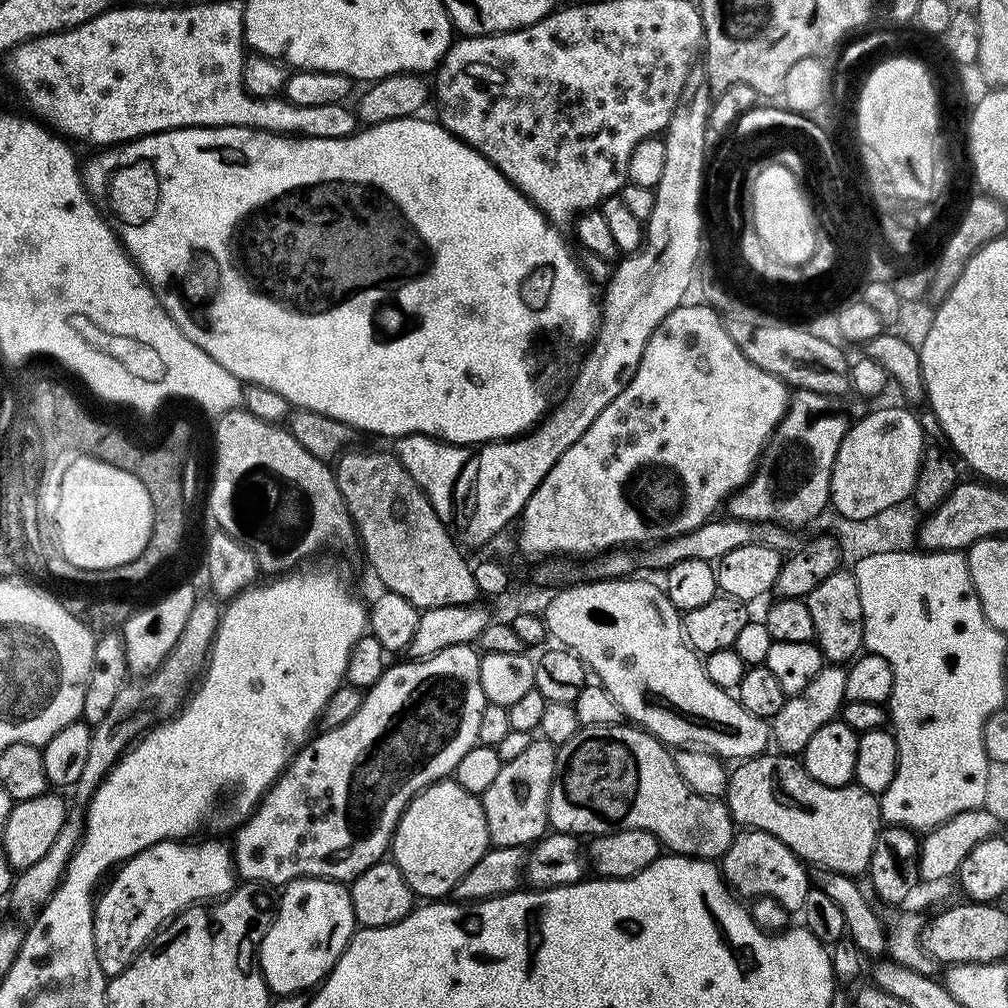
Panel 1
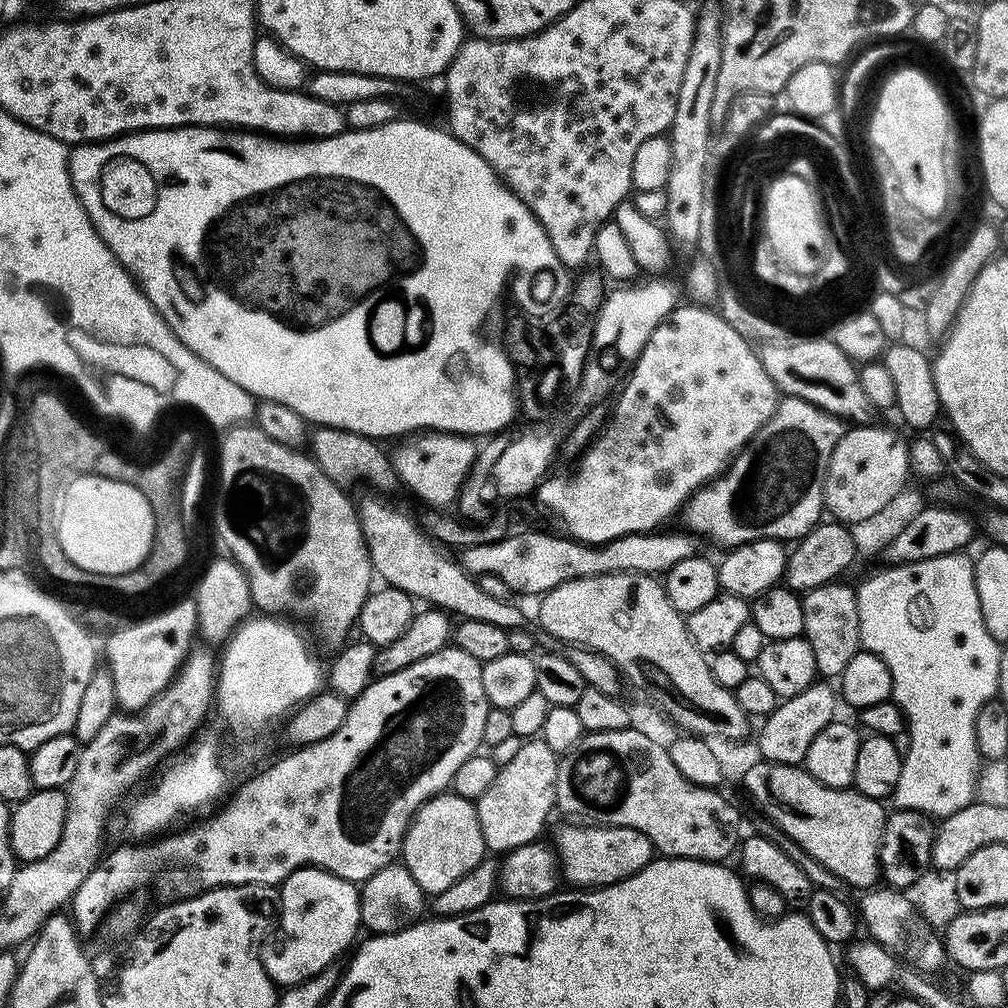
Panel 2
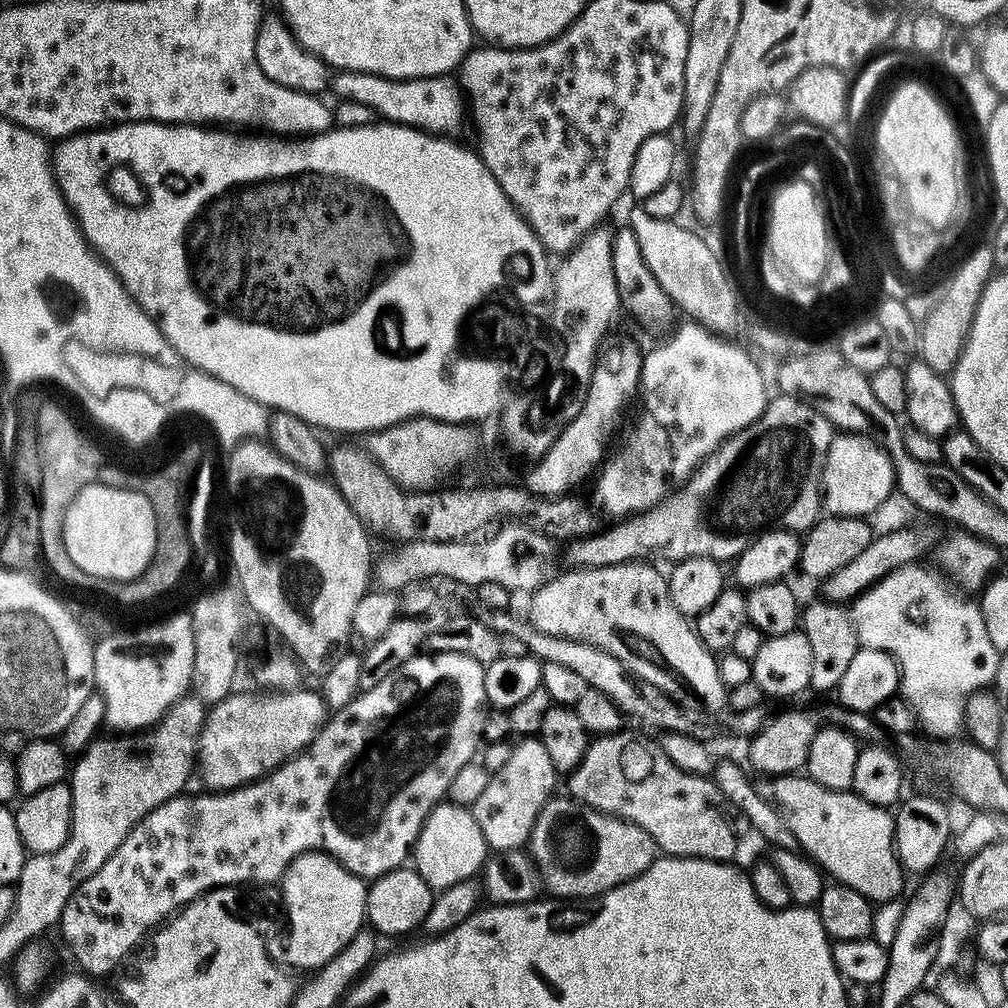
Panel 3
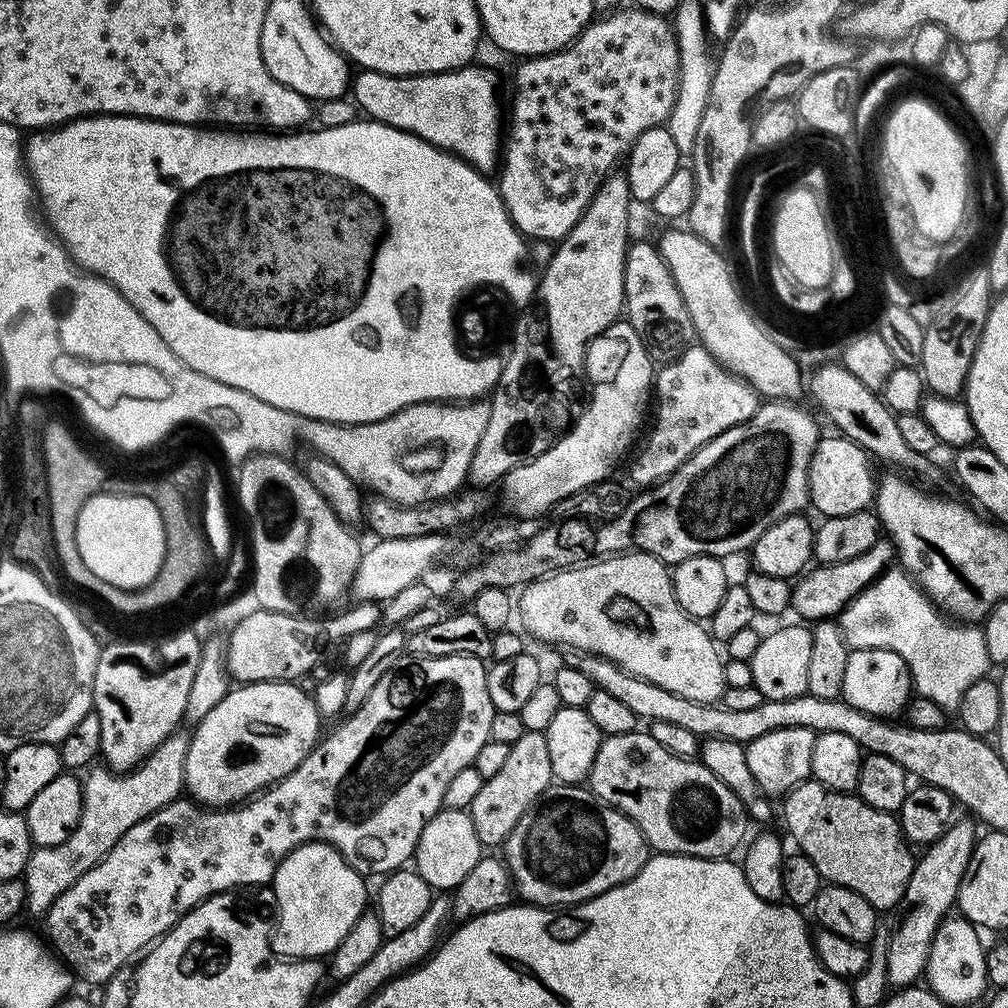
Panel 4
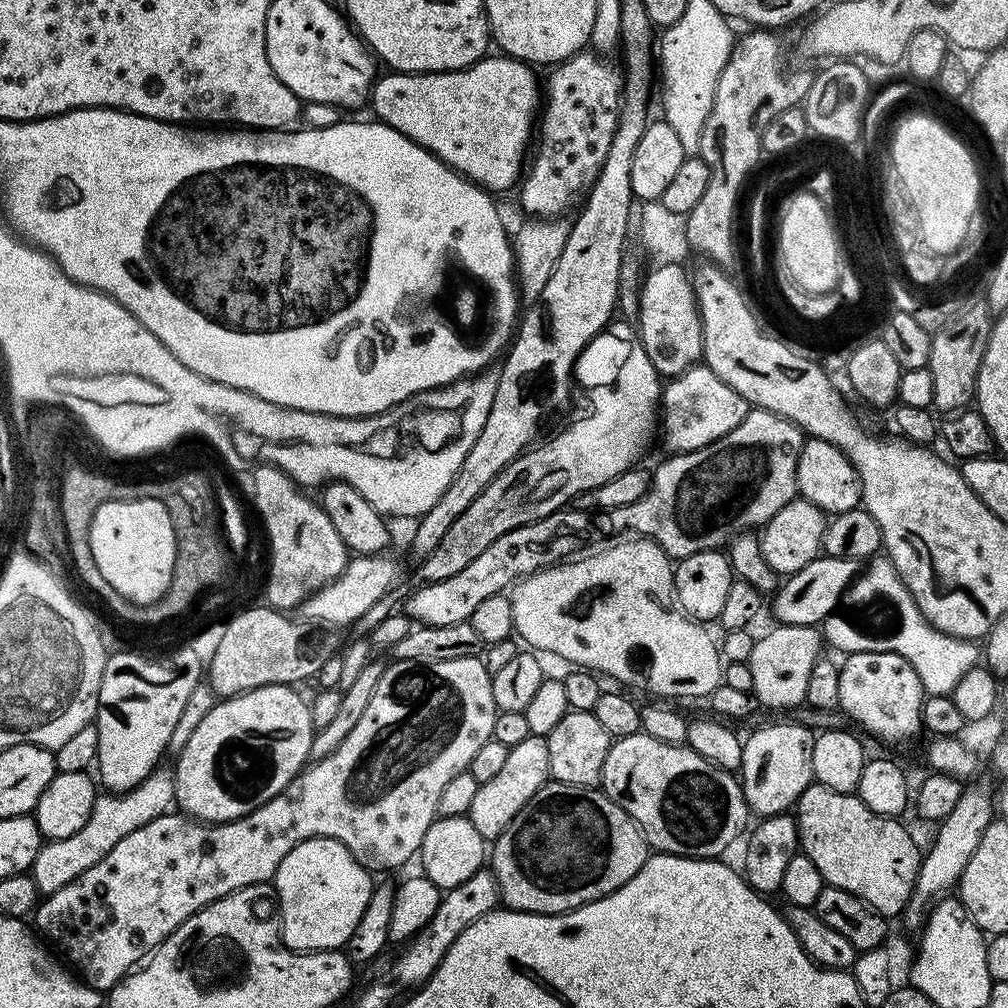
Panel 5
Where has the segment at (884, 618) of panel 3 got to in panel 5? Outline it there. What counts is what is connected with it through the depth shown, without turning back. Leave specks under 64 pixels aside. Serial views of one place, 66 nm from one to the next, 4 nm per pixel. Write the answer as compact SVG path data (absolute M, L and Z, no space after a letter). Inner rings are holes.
M887 558L873 559L857 575L852 585L844 591L842 604L864 604L864 600L872 600L872 596L884 596L884 600L892 600L892 608L896 608L896 632L884 632L884 636L864 636L864 632L856 632L856 624L844 624L844 615L833 614L824 621L822 636L827 643L829 640L840 651L840 654L853 652L898 654L906 658L910 666L914 666L925 693L933 696L951 694L954 686L958 686L959 680L962 679L962 674L966 674L966 670L977 667L982 656L981 649L971 640L959 640L934 630L934 626L926 622L914 598L908 593L908 588L896 571L896 565Z

